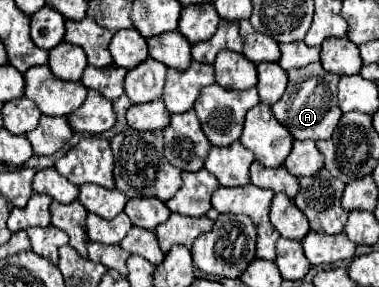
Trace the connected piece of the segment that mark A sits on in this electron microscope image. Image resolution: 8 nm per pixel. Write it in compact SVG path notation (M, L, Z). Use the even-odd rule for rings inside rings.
M310 63L302 69L290 69L288 77L290 77L290 81L288 81L288 87L286 87L286 95L282 95L282 99L272 105L274 117L296 139L302 139L302 141L304 139L312 139L312 141L330 139L334 127L338 125L338 121L342 117L342 111L334 103L340 75L324 71L324 67L320 63Z

